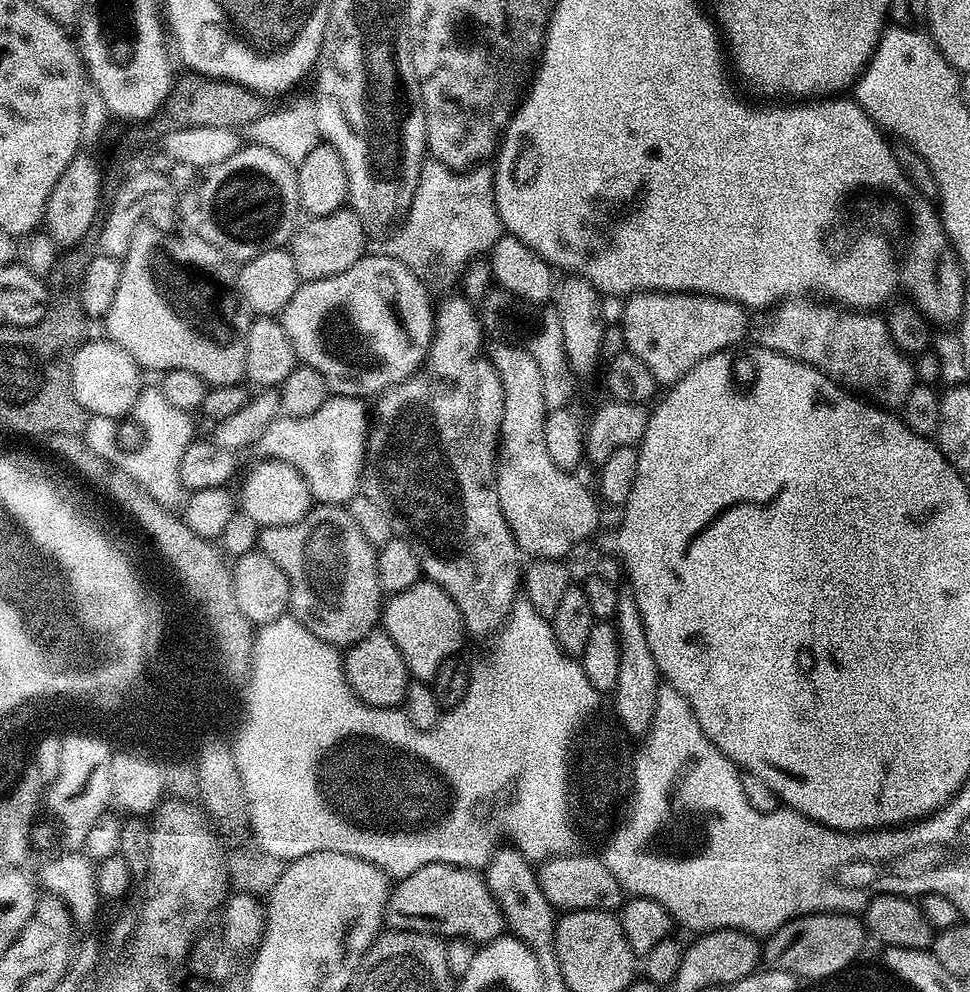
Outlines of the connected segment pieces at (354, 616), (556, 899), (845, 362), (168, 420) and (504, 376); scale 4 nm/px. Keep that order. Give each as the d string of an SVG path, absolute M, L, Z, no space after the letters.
M320 504L319 506L309 508L301 520L294 522L290 526L261 528L258 548L259 551L266 554L266 558L270 558L270 562L274 562L274 566L278 566L278 570L282 570L282 574L286 574L286 578L288 579L288 606L291 615L295 616L297 622L302 627L310 630L310 634L322 638L322 642L344 650L351 645L357 644L362 638L369 636L371 632L377 631L378 625L382 620L382 593L380 591L380 583L378 582L378 562L376 561L378 550L373 544L366 542L366 537L362 534L362 530L358 530L358 526L354 526L354 518L350 518L347 507L339 504Z
M565 854L552 856L539 865L538 875L542 894L553 908L565 912L610 912L615 913L625 903L626 893L618 878L609 870L599 855Z
M793 298L755 313L750 324L750 336L759 347L781 352L791 360L800 360L811 368L826 374L841 388L885 409L903 409L910 390L918 383L913 361L894 346L890 330L883 315L872 310L853 310L816 298Z
M141 390L130 416L141 427L144 441L137 448L125 451L124 457L118 460L118 467L130 474L130 478L134 478L143 492L154 498L154 502L162 502L162 506L175 509L186 492L180 481L180 467L182 454L186 454L186 446L190 446L194 439L193 413L170 406L159 390L152 390L152 393Z
M496 342L496 344L487 349L486 355L492 361L494 370L498 370L498 378L502 382L502 426L500 427L500 439L498 441L498 463L496 465L496 489L498 490L498 502L502 506L502 514L506 518L506 522L512 531L512 537L515 538L516 544L519 546L521 553L528 558L539 558L541 560L564 560L567 552L572 552L579 546L583 540L588 540L596 532L596 527L600 524L600 508L597 497L579 480L579 475L567 472L566 470L558 470L558 466L554 466L554 462L550 459L550 454L546 450L546 441L542 426L546 422L546 414L550 409L547 406L544 397L543 372L539 369L538 363L532 357L531 351L527 347L512 342Z

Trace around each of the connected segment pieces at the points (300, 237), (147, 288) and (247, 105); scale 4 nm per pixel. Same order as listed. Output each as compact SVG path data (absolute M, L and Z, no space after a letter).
M348 206L334 210L334 214L305 219L292 233L290 241L294 270L298 270L301 281L334 278L334 274L350 270L350 266L354 266L354 262L365 255L364 232L366 233L366 225Z
M145 222L134 238L130 238L130 250L122 261L122 278L118 278L118 294L114 294L114 303L102 320L108 331L105 332L107 339L122 346L141 369L153 368L156 374L191 370L213 388L241 383L246 370L250 313L236 285L237 269L233 261L210 246L210 242L191 234L183 235L163 232L152 222Z
M191 70L177 75L172 89L164 100L163 115L168 115L169 125L178 128L201 128L202 126L222 126L223 128L247 129L256 117L266 110L265 97L238 86L229 80L219 80L213 76L203 76Z

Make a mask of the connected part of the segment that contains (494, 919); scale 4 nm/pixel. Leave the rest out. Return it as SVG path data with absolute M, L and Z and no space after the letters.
M427 864L399 881L389 891L384 918L392 930L471 940L477 946L506 932L502 910L483 875L477 869L455 868L453 864Z

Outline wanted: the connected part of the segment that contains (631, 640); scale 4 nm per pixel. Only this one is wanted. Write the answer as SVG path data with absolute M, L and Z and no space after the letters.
M624 586L619 589L618 610L614 617L618 634L618 682L614 693L614 712L629 737L640 738L648 731L654 718L656 696L662 687L662 677L650 654L650 642L646 639L646 626L638 610L635 591Z

